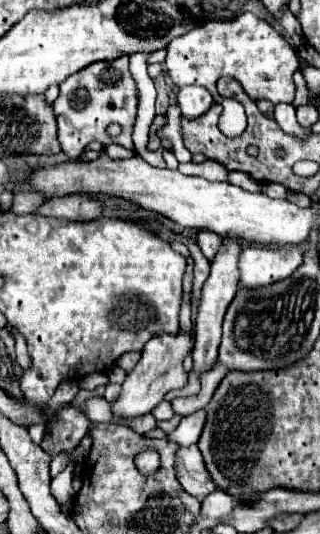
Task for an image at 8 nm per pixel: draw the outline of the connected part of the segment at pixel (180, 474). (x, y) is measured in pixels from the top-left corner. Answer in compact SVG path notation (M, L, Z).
M196 444L188 448L184 446L178 448L174 470L176 470L176 478L182 484L182 488L186 488L188 494L196 496L198 500L202 500L206 494L216 490L214 482L210 482L210 474L202 462L202 454Z

